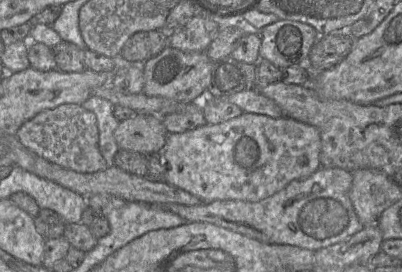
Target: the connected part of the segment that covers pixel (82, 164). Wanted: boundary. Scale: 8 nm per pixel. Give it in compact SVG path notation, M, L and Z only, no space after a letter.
M62 104L42 111L21 125L16 137L26 148L62 168L79 173L95 173L107 168L99 151L96 116L81 105Z

